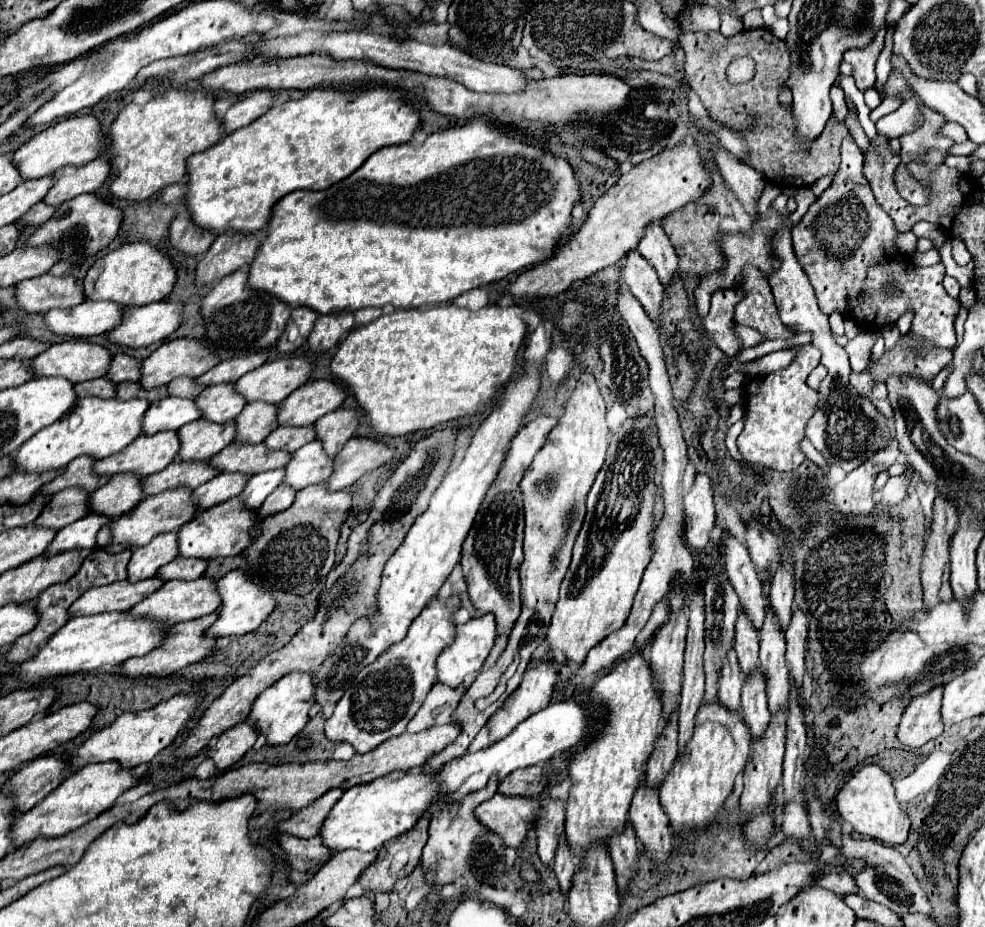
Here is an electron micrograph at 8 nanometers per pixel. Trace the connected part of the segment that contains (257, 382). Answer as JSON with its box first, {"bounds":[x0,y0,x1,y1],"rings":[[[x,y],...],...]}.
{"bounds":[234,357,312,405],"rings":[[[282,357],[246,373],[234,389],[248,401],[280,405],[294,389],[308,381],[312,361],[308,357]]]}

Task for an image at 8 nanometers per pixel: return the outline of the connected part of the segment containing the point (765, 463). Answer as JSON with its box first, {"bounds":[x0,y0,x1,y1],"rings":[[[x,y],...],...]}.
{"bounds":[738,343,821,471],"rings":[[[811,343],[794,347],[794,361],[774,373],[764,375],[758,389],[746,387],[746,409],[744,409],[744,431],[738,437],[738,451],[754,467],[770,467],[776,471],[792,471],[802,465],[804,455],[798,449],[804,437],[806,423],[818,409],[818,393],[806,385],[810,371],[820,364],[821,353]]]}

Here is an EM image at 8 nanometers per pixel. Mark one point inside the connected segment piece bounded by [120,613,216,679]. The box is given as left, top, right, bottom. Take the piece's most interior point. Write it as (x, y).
(184, 643)

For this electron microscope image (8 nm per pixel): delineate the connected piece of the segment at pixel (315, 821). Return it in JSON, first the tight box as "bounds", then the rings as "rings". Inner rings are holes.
{"bounds":[278,789,342,839],"rings":[[[332,789],[328,791],[326,795],[320,797],[320,801],[314,801],[310,807],[306,809],[300,809],[294,817],[290,817],[288,821],[282,821],[278,825],[278,829],[282,833],[288,833],[288,835],[296,835],[296,837],[302,837],[302,839],[310,839],[310,837],[316,837],[322,829],[322,823],[324,819],[328,817],[330,809],[336,805],[336,801],[342,797],[342,789]]]}

